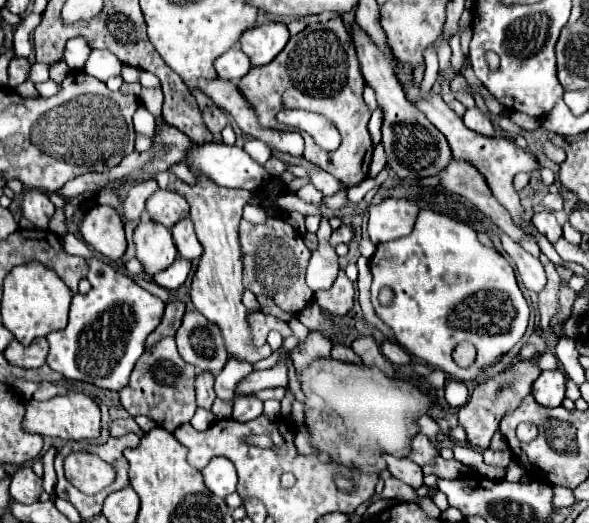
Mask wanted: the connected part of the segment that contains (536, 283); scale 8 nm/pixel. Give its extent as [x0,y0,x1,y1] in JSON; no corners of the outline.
[500,232,546,292]

